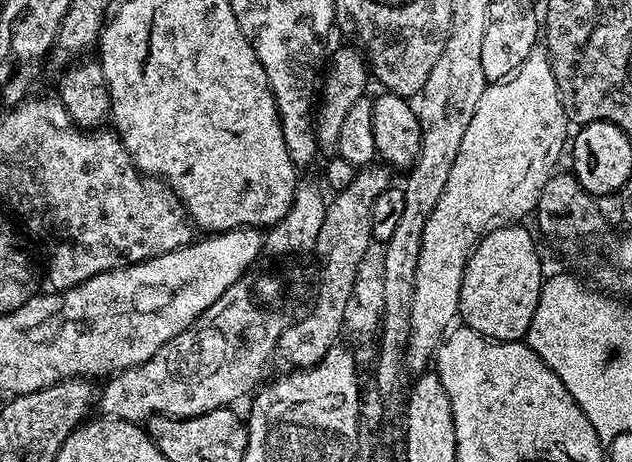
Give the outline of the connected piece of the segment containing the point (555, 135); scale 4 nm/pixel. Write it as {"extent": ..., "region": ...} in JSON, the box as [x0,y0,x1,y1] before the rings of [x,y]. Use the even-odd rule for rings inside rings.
{"extent":[403,47,569,375],"region":[[[536,47],[521,63],[521,67],[503,81],[492,81],[469,119],[469,128],[461,138],[461,147],[449,179],[445,182],[445,191],[433,207],[433,215],[425,219],[425,231],[421,235],[421,255],[417,259],[417,275],[413,287],[413,299],[409,307],[409,335],[403,355],[403,364],[412,374],[418,375],[432,364],[435,351],[445,334],[456,324],[459,317],[461,299],[461,279],[465,275],[467,260],[471,257],[475,244],[486,233],[499,229],[502,225],[522,222],[522,217],[530,218],[541,199],[545,183],[556,172],[555,164],[559,156],[564,156],[565,146],[569,141],[569,122],[561,107],[557,91],[557,79],[553,79],[551,59],[547,50]]]}

